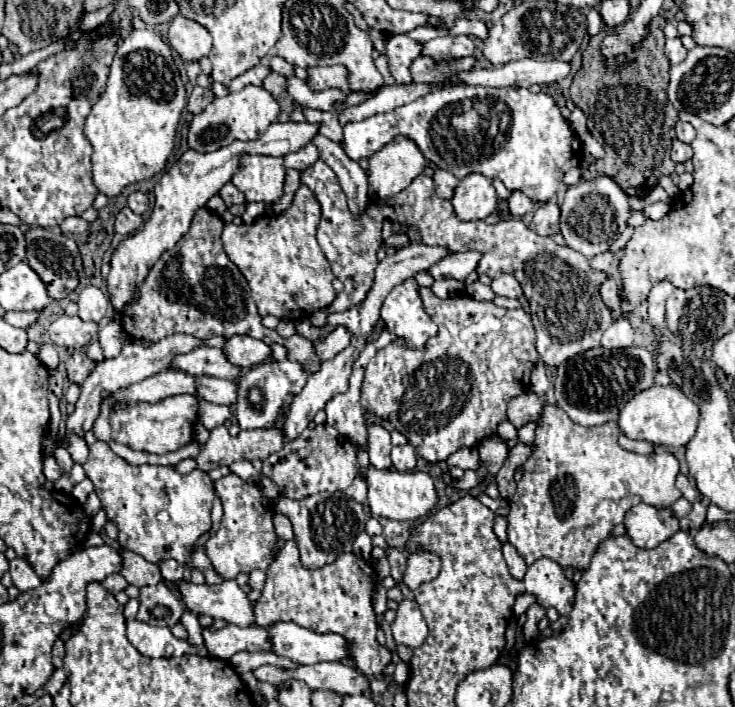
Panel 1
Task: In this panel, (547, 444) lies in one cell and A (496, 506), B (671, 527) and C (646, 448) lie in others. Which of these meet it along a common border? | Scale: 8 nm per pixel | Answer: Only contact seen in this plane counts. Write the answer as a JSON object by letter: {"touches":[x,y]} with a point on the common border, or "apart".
{"A":{"touches":[508,508]},"B":{"touches":[647,504]},"C":{"touches":[631,450]}}

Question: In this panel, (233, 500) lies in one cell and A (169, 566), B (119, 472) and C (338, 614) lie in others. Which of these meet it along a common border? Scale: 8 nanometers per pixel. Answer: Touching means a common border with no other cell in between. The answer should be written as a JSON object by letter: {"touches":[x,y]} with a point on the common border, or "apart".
{"A":"apart","B":{"touches":[211,563]},"C":{"touches":[271,561]}}

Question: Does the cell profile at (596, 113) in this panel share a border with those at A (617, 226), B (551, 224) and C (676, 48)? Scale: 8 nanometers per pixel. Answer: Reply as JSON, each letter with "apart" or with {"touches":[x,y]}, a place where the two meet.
{"A":{"touches":[616,183]},"B":"apart","C":{"touches":[665,53]}}

